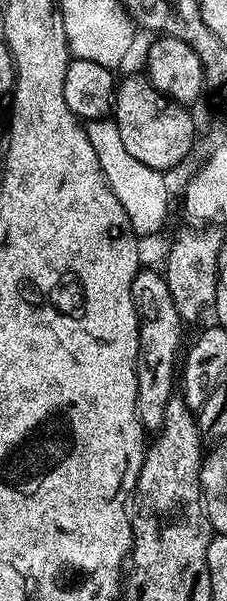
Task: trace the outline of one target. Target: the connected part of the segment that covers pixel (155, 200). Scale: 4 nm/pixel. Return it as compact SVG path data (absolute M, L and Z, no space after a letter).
M110 117L92 118L86 123L89 144L93 144L93 152L97 152L97 160L101 164L101 172L113 188L113 196L121 200L121 208L125 208L125 216L129 216L129 224L137 236L155 234L167 222L167 209L171 206L171 194L167 191L164 171L149 168L149 164L141 164L125 149L121 140L121 132L117 132L117 124Z

